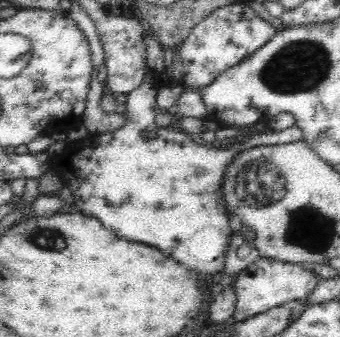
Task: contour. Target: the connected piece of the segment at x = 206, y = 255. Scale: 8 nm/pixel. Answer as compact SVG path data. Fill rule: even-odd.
M144 79L128 94L128 101L125 104L126 123L120 129L102 135L90 134L79 141L67 141L62 152L49 157L51 171L58 174L69 186L80 212L100 220L104 227L116 233L116 237L146 243L152 247L156 245L156 249L160 249L166 255L172 255L176 261L184 263L190 271L210 275L221 274L233 234L221 190L226 167L243 149L296 143L303 139L303 131L295 125L284 131L258 132L252 138L236 143L231 148L214 148L213 145L192 139L190 134L178 129L174 124L166 128L156 127L154 117L158 112L157 89L152 80ZM144 131L155 131L156 137L146 138L142 136Z

